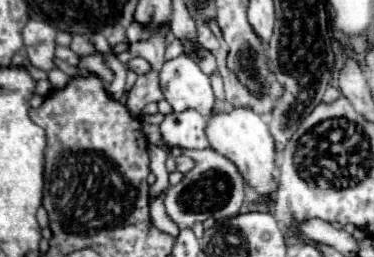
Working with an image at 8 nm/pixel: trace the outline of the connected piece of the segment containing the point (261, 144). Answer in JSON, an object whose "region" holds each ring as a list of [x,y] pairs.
{"region":[[[231,107],[221,113],[213,113],[207,117],[207,127],[205,135],[209,139],[209,145],[231,159],[241,175],[245,177],[247,185],[263,197],[269,197],[275,187],[275,145],[269,133],[267,123],[263,121],[261,115],[247,107]]]}

